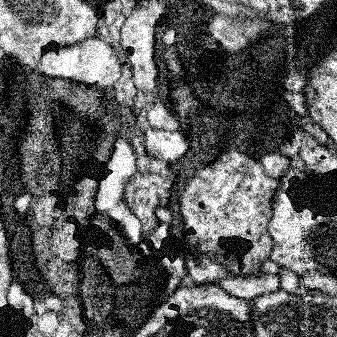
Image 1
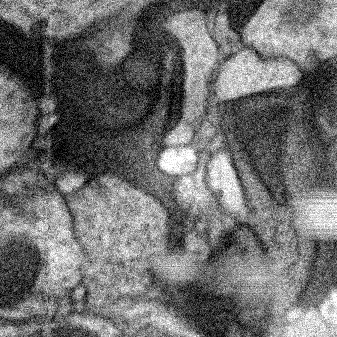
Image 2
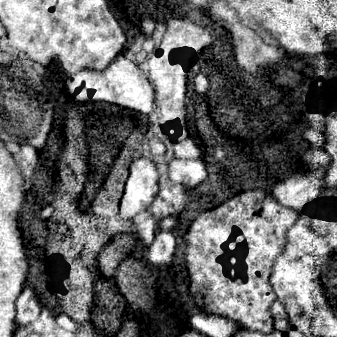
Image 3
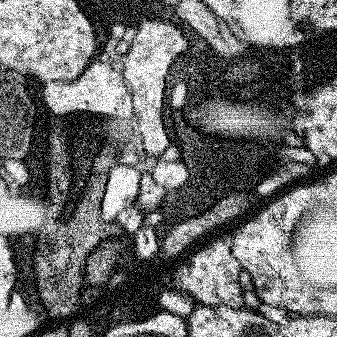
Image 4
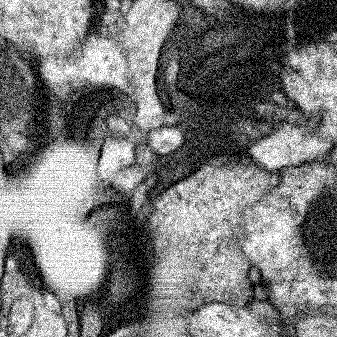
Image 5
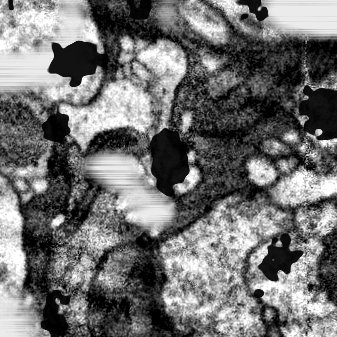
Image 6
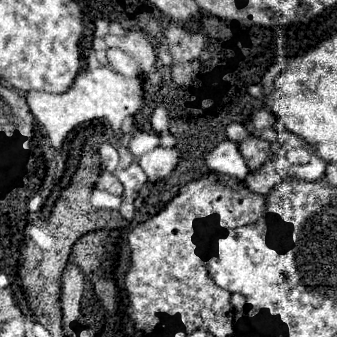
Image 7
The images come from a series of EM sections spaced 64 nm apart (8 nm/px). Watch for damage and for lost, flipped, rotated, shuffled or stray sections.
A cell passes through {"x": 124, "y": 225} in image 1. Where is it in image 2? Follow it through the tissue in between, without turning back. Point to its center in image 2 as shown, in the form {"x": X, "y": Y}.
{"x": 221, "y": 223}

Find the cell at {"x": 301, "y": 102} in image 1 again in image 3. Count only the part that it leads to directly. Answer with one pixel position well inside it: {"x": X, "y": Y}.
{"x": 315, "y": 138}

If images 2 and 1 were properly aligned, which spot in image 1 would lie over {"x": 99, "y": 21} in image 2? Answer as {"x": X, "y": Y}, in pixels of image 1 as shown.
{"x": 236, "y": 1}

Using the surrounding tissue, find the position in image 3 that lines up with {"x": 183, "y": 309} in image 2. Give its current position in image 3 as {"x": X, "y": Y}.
{"x": 173, "y": 320}

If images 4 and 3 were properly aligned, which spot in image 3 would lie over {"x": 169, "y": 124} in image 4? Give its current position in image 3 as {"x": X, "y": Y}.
{"x": 190, "y": 123}

